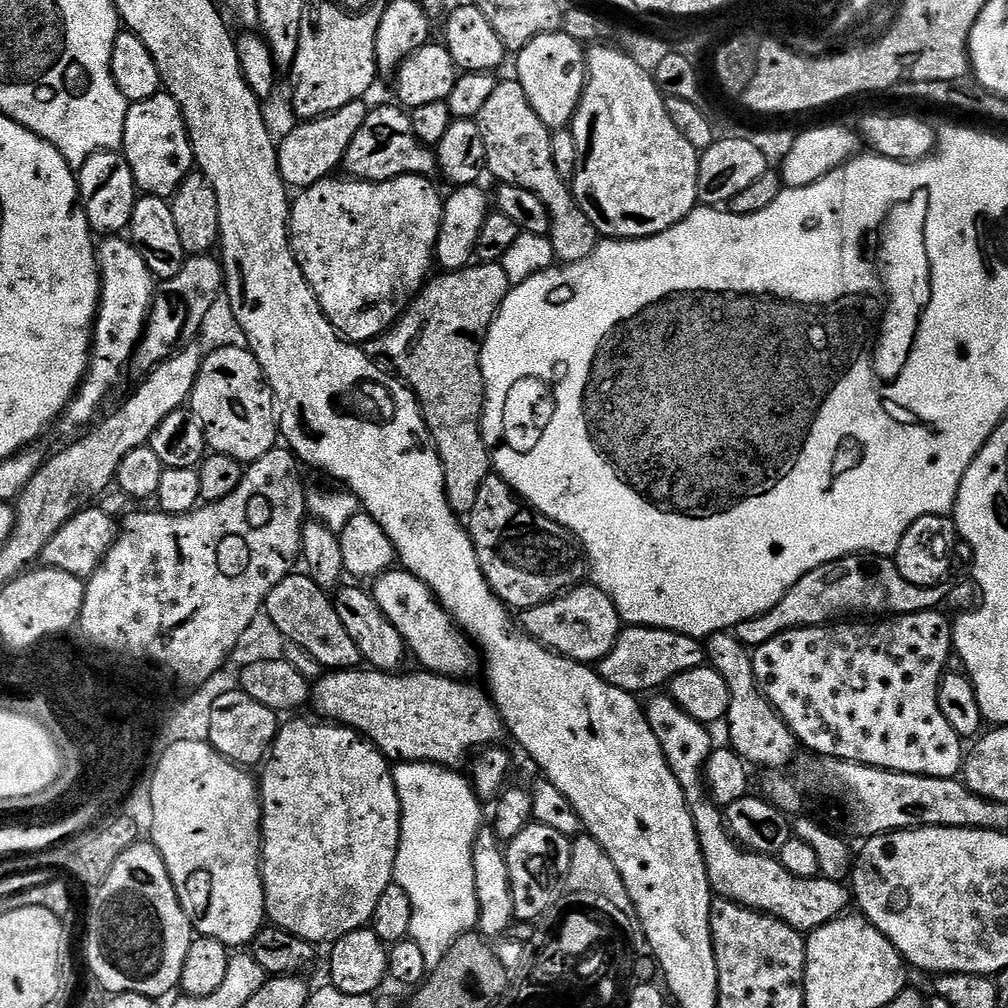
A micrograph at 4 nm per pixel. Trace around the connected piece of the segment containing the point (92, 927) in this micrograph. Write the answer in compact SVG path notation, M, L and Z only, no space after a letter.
M150 842L131 844L91 896L92 901L88 904L88 968L92 971L91 979L108 994L129 992L161 998L167 992L175 993L182 978L186 950L190 950L194 939L194 929L186 918L186 910L182 910L178 902L166 862L162 862L156 847Z

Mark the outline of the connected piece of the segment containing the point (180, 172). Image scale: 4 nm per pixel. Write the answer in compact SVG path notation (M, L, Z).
M161 90L155 96L135 101L126 114L126 134L122 151L130 162L130 170L141 193L171 197L180 187L184 177L194 168L192 144L188 140L184 115L181 114L176 99Z

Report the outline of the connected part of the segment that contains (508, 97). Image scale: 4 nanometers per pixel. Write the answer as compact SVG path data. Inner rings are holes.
M501 79L497 83L494 94L490 94L486 106L482 106L478 123L482 130L482 142L486 142L487 175L492 175L500 184L522 186L522 190L530 190L530 194L538 194L538 198L544 200L548 217L552 220L550 239L555 259L561 265L566 265L590 258L598 243L594 222L582 214L572 196L569 181L558 174L554 154L550 154L552 132L542 118L534 114L526 98L526 90L522 90L516 79Z

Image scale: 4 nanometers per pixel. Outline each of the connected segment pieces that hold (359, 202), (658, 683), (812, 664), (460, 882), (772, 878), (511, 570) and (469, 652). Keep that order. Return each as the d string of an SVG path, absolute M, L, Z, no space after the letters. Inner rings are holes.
M399 176L386 182L371 184L369 180L357 180L355 178L343 178L336 180L329 178L318 182L314 186L303 189L300 196L291 201L290 204L290 239L292 242L292 252L296 256L298 266L306 278L306 282L314 290L316 300L320 304L320 309L324 311L324 317L335 326L337 332L346 340L353 342L367 342L375 340L376 337L387 332L405 312L408 311L409 304L420 295L421 288L429 279L434 268L434 253L436 250L436 239L440 229L440 219L444 209L442 196L436 193L436 188L431 183L431 179L423 176Z
M624 626L614 642L610 654L598 662L598 671L610 686L618 686L633 694L651 693L671 684L678 674L686 670L703 668L706 664L706 648L695 636L681 632L667 632L665 628L637 628Z
M935 610L922 613L910 613L905 616L893 616L881 619L879 622L833 622L827 626L811 628L795 628L789 632L770 638L762 646L752 652L752 665L756 675L756 684L760 694L772 703L776 713L788 724L788 729L796 735L797 741L809 748L809 753L817 757L833 756L836 760L849 760L851 764L865 764L871 768L884 768L888 772L901 772L915 776L930 778L946 778L951 780L961 775L966 759L966 748L963 748L962 737L952 729L950 722L942 715L938 706L938 690L940 680L949 667L948 655L953 655L951 619L947 620L943 611Z
M414 762L397 763L392 769L394 786L398 790L400 803L400 845L396 855L395 883L410 894L412 917L409 937L426 954L426 966L434 969L438 962L454 946L459 936L467 936L476 928L478 918L478 898L474 890L474 840L485 823L484 812L469 777L459 776L459 771L446 768L442 764Z
M656 694L652 698L646 704L650 730L654 730L654 738L658 738L666 762L674 778L678 778L688 806L692 809L700 849L706 862L706 874L713 893L721 900L732 900L744 908L753 908L756 912L786 922L801 934L812 932L815 928L845 915L850 908L850 892L841 881L798 878L790 874L790 870L786 870L786 866L782 866L777 857L749 852L737 844L728 831L725 813L706 795L704 767L708 765L714 747L712 736L708 733L711 731L690 718L690 714L679 708L671 696Z
M489 474L482 482L482 486L478 486L478 499L474 501L474 510L467 513L466 527L468 529L468 536L472 540L474 550L478 554L478 562L480 569L486 579L488 585L492 587L492 593L503 600L505 605L512 610L523 610L525 608L533 608L539 604L544 604L548 600L554 600L557 596L585 583L586 577L589 575L590 569L588 561L584 555L584 549L580 547L575 536L572 535L568 529L564 528L558 521L546 518L542 513L536 511L531 506L526 506L524 501L512 491L512 487L505 482L501 476Z
M396 566L376 577L370 588L374 602L394 622L394 630L402 634L404 647L416 655L421 669L436 672L439 676L453 678L472 678L476 667L481 667L482 660L476 657L473 641L458 627L455 620L440 605L436 595L422 581L403 567Z

